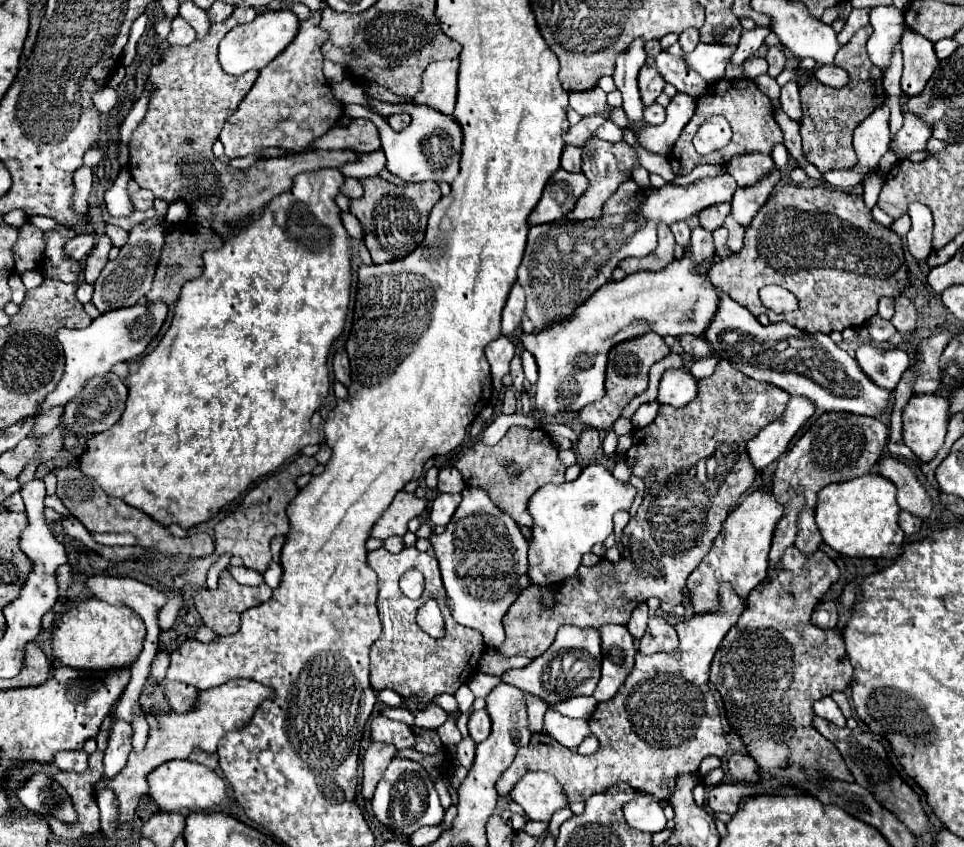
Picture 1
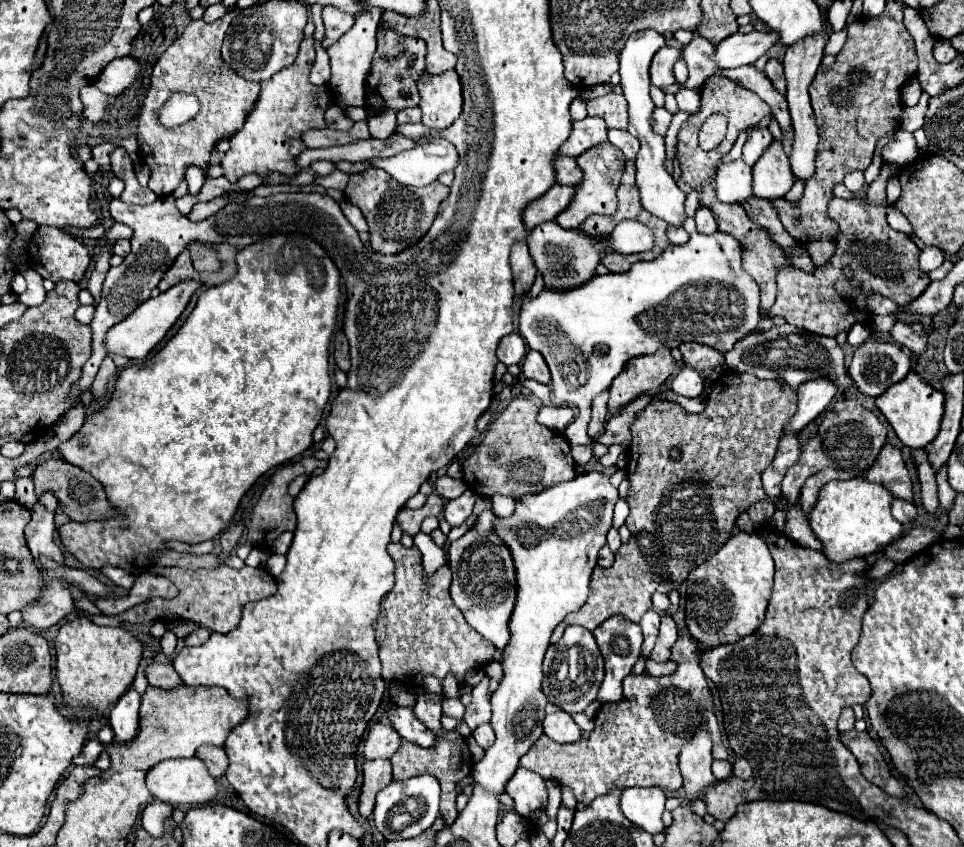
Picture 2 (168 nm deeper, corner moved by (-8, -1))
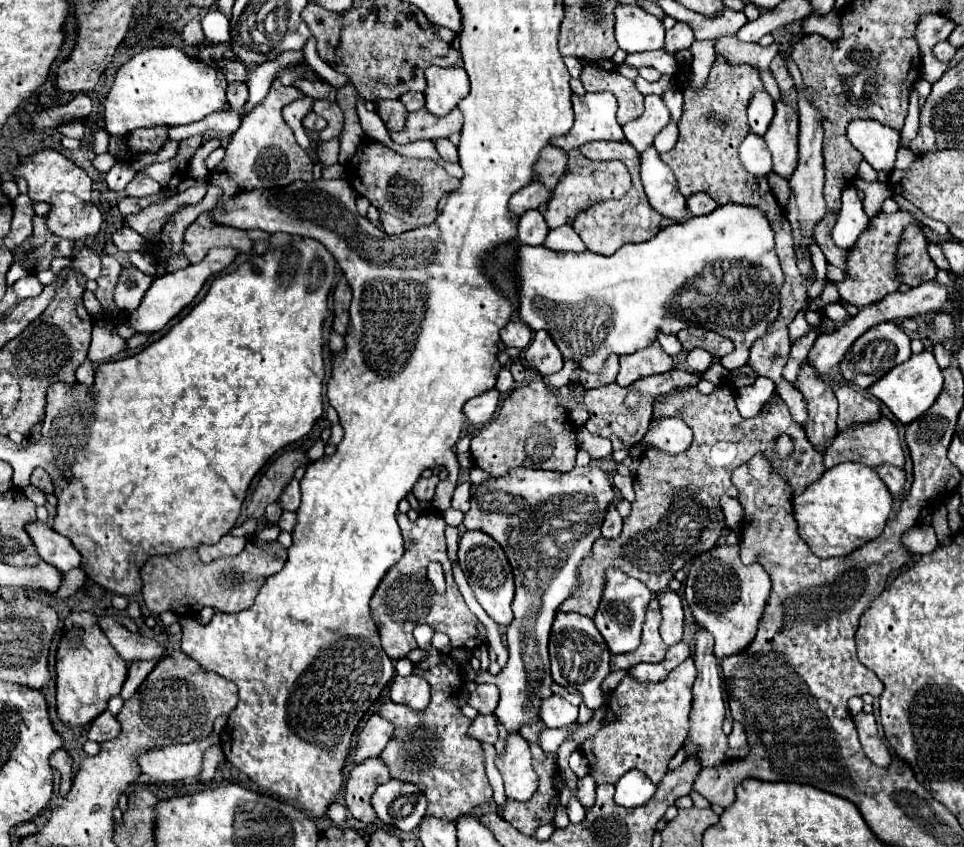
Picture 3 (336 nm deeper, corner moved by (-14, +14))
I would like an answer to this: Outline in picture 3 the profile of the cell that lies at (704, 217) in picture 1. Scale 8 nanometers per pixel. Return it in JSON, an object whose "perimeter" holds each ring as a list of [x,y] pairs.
{"perimeter":[[[695,193],[687,197],[687,209],[691,211],[691,215],[707,215],[717,209],[717,203],[705,193]]]}

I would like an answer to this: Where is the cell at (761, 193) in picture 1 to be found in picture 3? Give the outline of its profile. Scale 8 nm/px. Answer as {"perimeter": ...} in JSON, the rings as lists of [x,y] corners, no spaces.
{"perimeter":[[[783,101],[775,103],[775,117],[763,139],[773,155],[773,171],[783,179],[791,177],[797,167],[797,131],[797,113]]]}

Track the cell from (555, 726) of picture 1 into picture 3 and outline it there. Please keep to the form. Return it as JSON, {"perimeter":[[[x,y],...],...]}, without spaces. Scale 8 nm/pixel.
{"perimeter":[[[551,695],[543,701],[539,715],[547,727],[559,729],[565,725],[573,725],[577,721],[577,707],[565,701],[561,695]]]}

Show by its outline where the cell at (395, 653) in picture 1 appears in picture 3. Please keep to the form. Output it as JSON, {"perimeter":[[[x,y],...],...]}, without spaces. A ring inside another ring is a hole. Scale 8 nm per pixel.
{"perimeter":[[[423,511],[417,517],[417,521],[411,523],[405,513],[399,513],[397,523],[399,523],[403,539],[405,539],[405,555],[393,569],[387,571],[387,575],[383,577],[381,585],[377,587],[377,591],[371,599],[371,615],[381,633],[381,647],[385,649],[389,659],[395,659],[395,661],[403,659],[403,657],[407,657],[409,651],[413,651],[417,647],[415,637],[413,637],[415,625],[429,623],[435,631],[449,635],[453,649],[463,647],[467,651],[473,651],[475,647],[479,647],[485,641],[485,625],[469,611],[457,583],[453,581],[451,561],[447,561],[443,517],[437,513],[431,513],[431,511]],[[431,561],[439,561],[443,565],[445,579],[447,579],[445,595],[437,595],[437,593],[429,591],[429,587],[427,587],[425,577],[427,577],[427,565]]]}

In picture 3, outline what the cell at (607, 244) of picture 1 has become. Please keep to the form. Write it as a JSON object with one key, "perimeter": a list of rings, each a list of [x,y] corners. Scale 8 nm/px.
{"perimeter":[[[749,133],[739,145],[739,161],[753,177],[763,177],[771,173],[771,153],[763,137],[757,137],[753,133]]]}

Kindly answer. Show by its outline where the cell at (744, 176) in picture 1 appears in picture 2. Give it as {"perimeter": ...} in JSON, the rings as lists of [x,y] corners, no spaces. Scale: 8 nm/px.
{"perimeter":[[[759,126],[749,128],[747,142],[743,146],[743,160],[749,162],[749,166],[753,166],[771,142],[773,142],[773,136],[771,136],[769,128],[759,128]]]}

